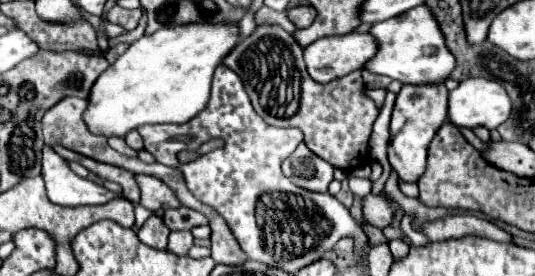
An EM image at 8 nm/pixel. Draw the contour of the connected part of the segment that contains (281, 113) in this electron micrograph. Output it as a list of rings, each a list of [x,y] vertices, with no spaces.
[[[258,25],[252,35],[242,39],[242,43],[224,57],[224,65],[230,67],[234,73],[238,73],[238,77],[242,79],[246,93],[252,101],[254,111],[266,123],[276,125],[276,127],[300,129],[304,133],[306,147],[314,155],[328,161],[332,167],[352,171],[370,161],[368,143],[372,133],[372,123],[376,121],[380,111],[378,111],[376,103],[362,93],[364,83],[362,83],[360,71],[344,75],[342,79],[334,79],[332,83],[326,83],[326,85],[316,83],[306,71],[306,65],[302,59],[302,47],[296,45],[296,39],[290,33],[286,33],[282,27],[276,27],[276,25]]]

